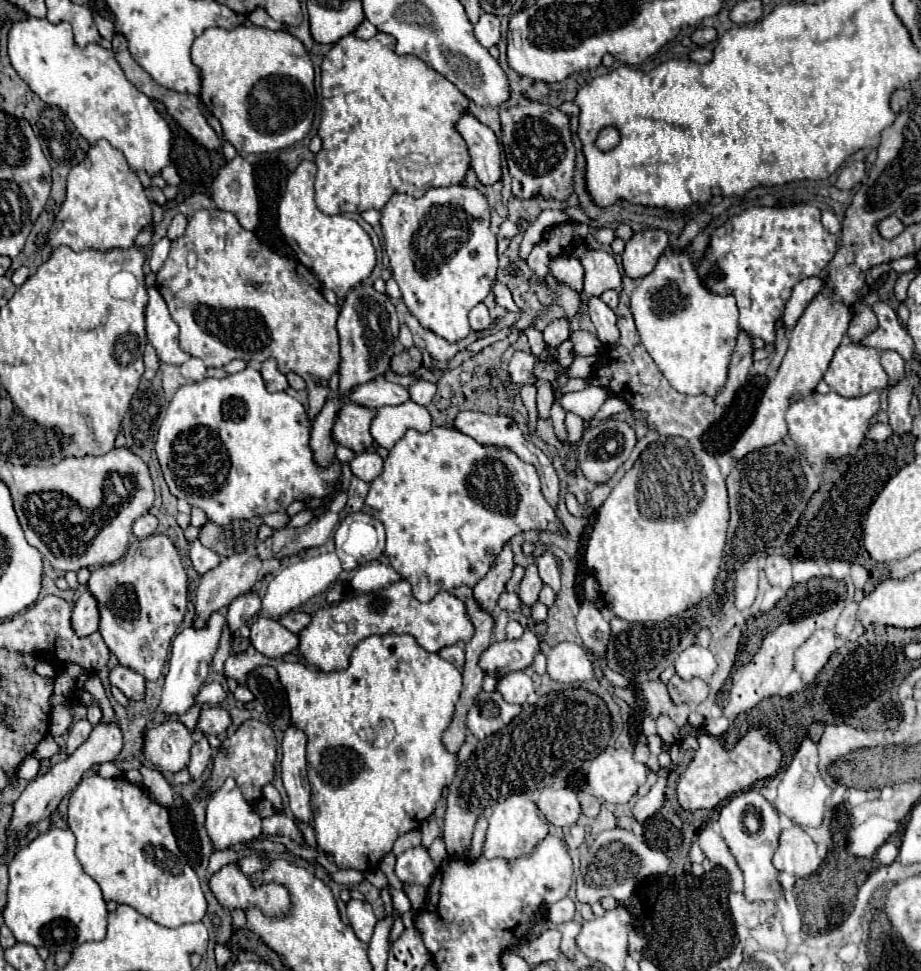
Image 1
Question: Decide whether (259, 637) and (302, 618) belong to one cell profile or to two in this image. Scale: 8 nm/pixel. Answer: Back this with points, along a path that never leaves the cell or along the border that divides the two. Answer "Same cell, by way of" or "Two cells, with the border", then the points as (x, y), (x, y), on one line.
Two cells, with the border (277, 618), (277, 620), (284, 627), (286, 627), (286, 629), (288, 629), (288, 631), (292, 631), (292, 633), (297, 634)

